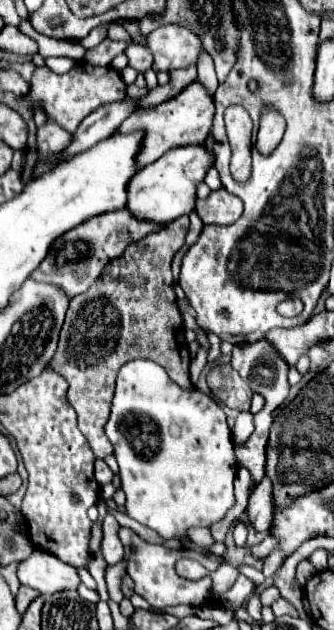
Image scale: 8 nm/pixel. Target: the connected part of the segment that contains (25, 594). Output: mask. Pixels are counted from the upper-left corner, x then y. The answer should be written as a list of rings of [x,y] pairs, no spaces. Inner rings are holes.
[[[20,586],[18,594],[16,594],[16,608],[18,608],[18,612],[24,614],[24,610],[30,606],[30,602],[32,602],[34,598],[38,598],[38,596],[40,596],[38,590],[34,590],[34,588],[26,588],[26,586]]]

